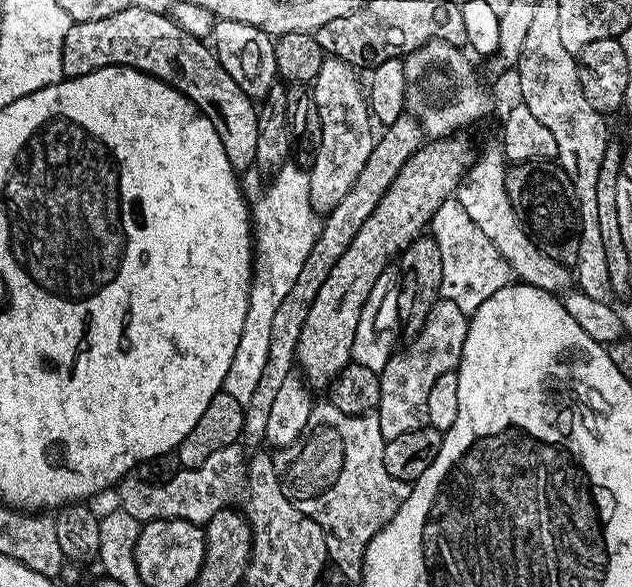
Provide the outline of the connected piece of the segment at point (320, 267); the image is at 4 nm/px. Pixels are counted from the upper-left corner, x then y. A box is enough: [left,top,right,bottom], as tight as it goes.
[241,115,424,445]

